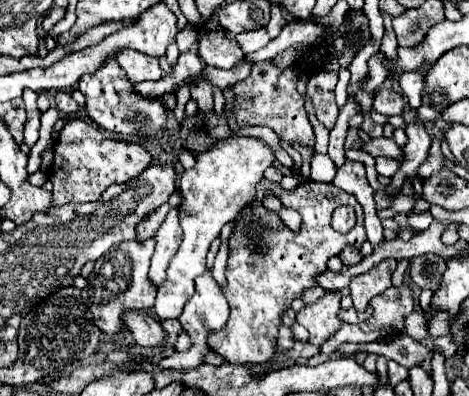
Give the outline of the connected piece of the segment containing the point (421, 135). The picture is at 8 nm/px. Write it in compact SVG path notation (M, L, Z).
M411 122L411 124L407 124L405 132L407 132L407 138L409 138L407 146L403 148L403 150L407 150L407 154L405 154L407 162L403 162L401 168L397 170L397 174L393 176L393 182L387 188L389 194L395 194L401 188L405 176L413 176L413 178L417 176L417 168L427 160L427 152L429 152L429 146L431 146L431 138L429 138L423 124Z

